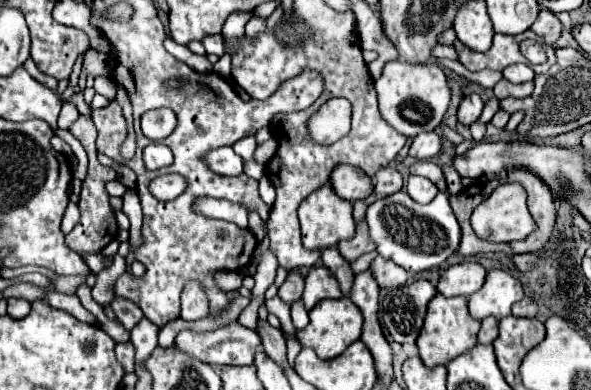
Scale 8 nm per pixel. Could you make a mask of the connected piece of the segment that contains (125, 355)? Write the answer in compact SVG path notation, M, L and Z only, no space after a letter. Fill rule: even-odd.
M130 341L116 345L116 357L118 357L118 361L122 361L122 367L126 373L130 373L130 369L134 369L134 353L136 353L136 349Z

